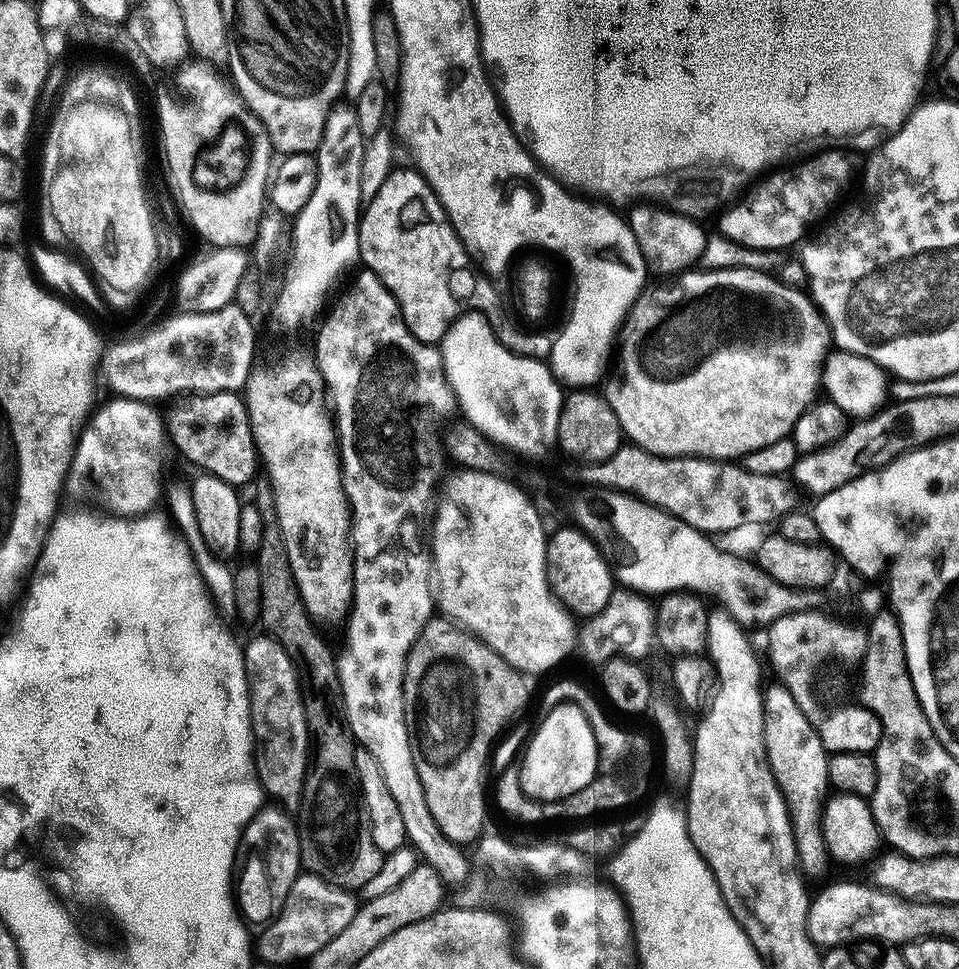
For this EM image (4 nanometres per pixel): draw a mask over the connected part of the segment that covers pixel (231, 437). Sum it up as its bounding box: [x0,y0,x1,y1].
[166,392,258,486]

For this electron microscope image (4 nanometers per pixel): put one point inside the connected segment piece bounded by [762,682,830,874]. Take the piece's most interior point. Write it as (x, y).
(799, 761)

